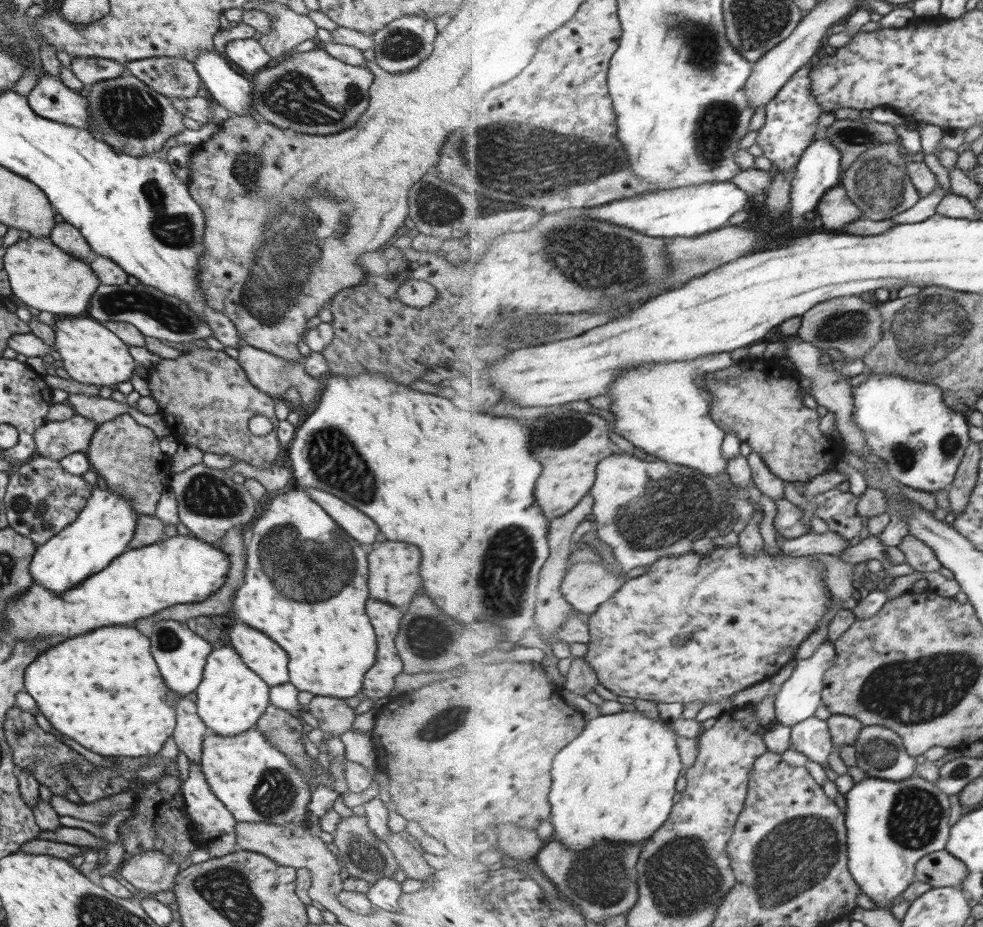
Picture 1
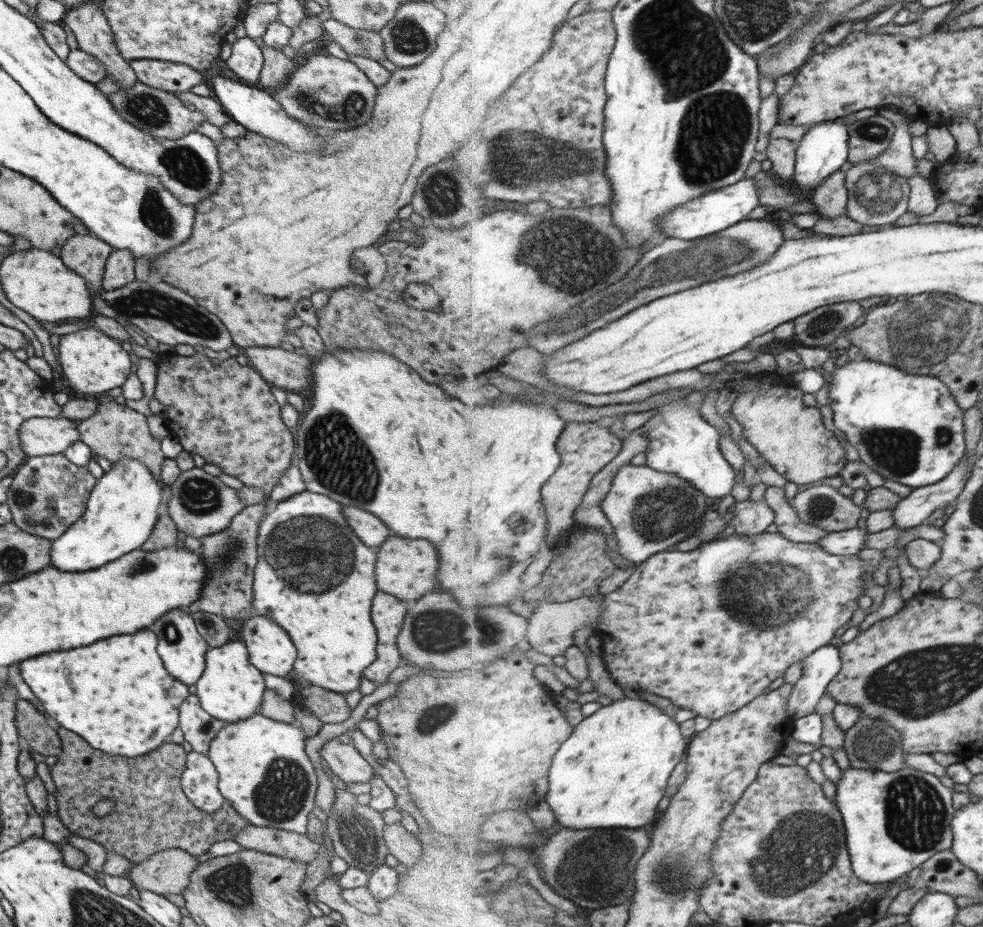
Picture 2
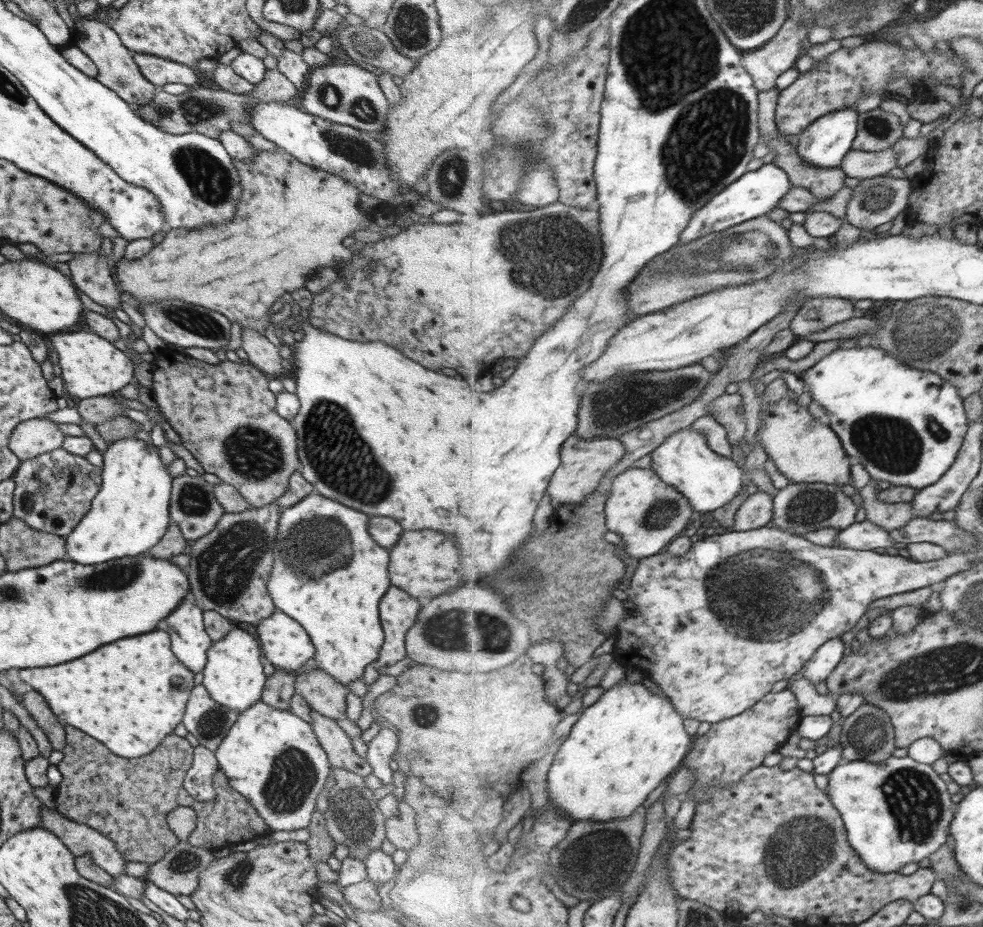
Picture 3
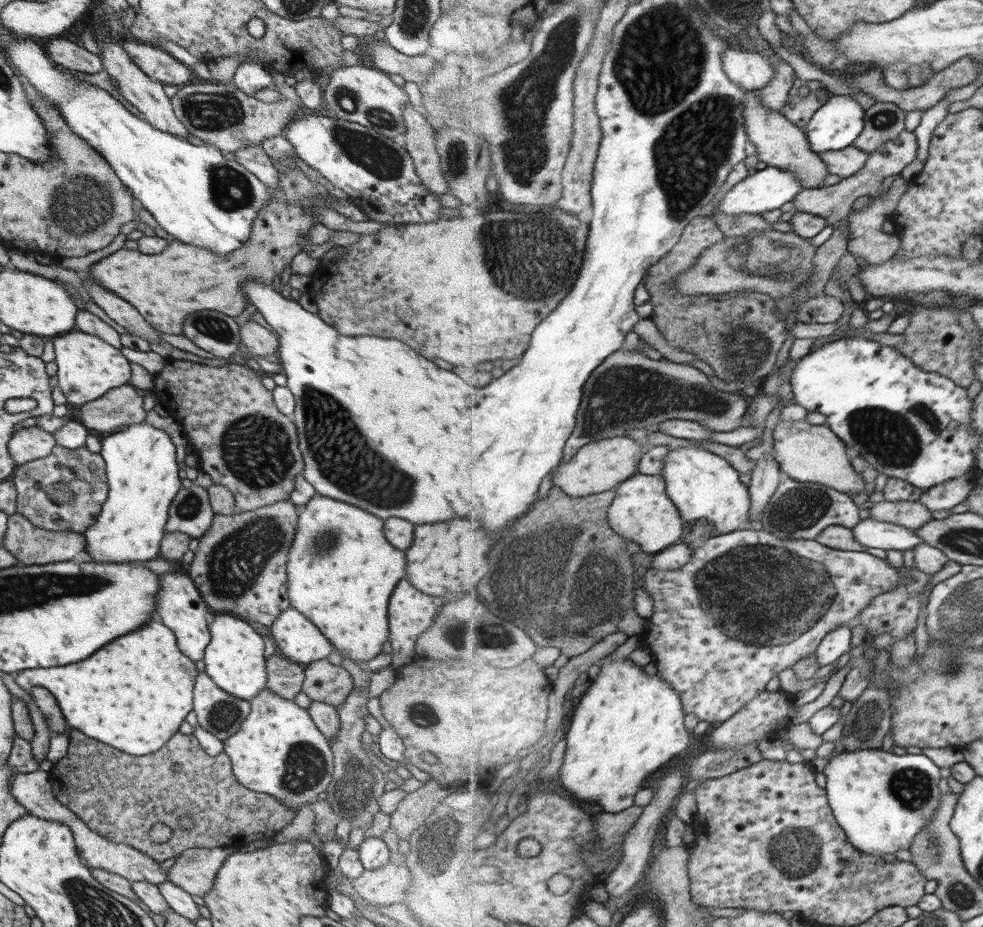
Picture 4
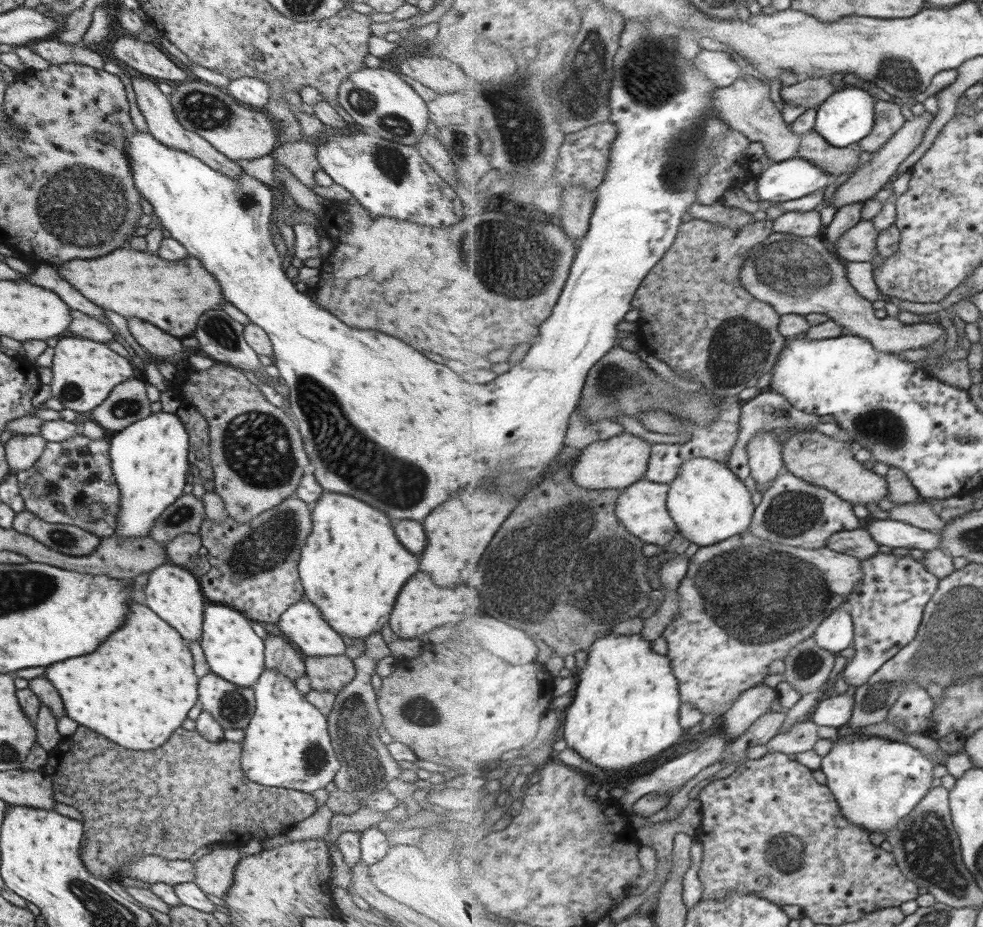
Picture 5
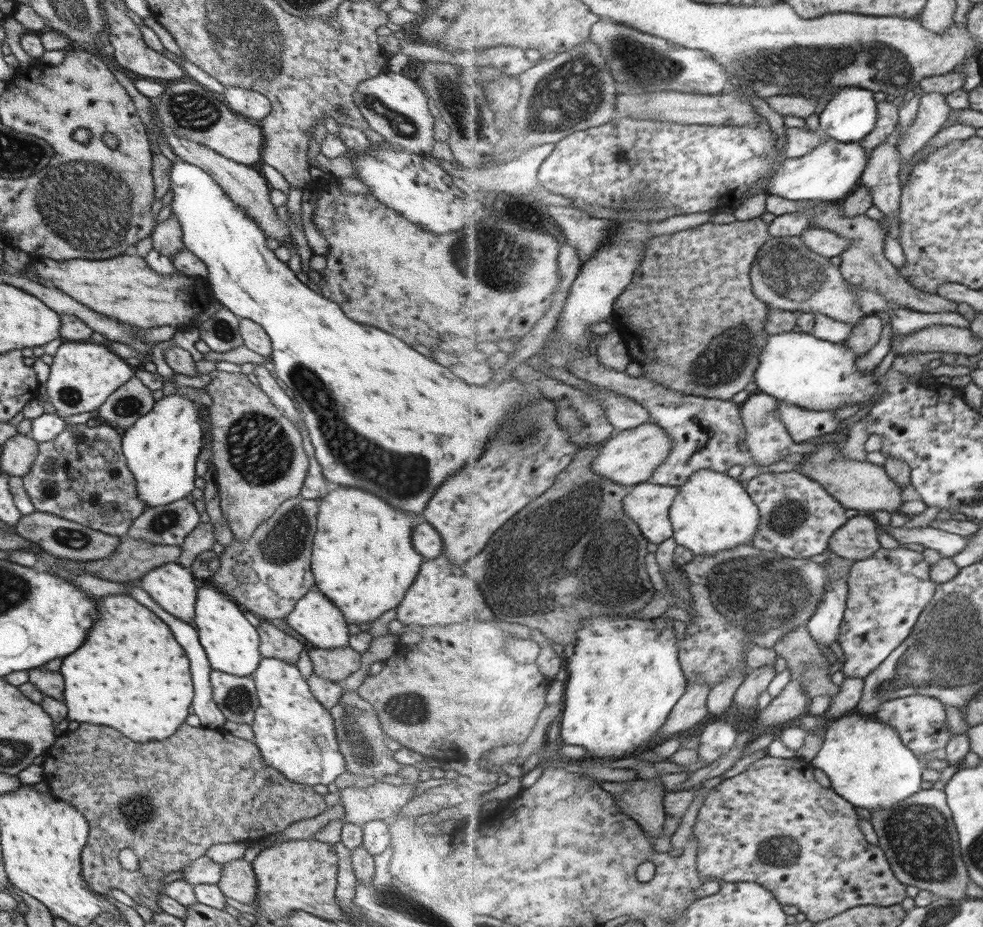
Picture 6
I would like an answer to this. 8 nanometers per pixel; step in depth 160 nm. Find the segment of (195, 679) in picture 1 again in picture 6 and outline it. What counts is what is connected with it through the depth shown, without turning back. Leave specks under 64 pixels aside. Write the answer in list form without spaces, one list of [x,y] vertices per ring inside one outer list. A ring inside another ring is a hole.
[[[169,562],[149,570],[137,582],[164,610],[192,624],[197,588],[190,569]]]

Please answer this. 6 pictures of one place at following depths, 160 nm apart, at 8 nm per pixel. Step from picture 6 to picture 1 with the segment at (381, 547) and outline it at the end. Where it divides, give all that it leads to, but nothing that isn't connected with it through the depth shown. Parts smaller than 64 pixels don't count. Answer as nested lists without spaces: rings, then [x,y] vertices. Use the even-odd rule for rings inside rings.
[[[299,487],[269,501],[268,509],[254,523],[246,550],[248,568],[245,581],[233,600],[231,615],[236,618],[234,621],[242,621],[260,630],[288,654],[289,681],[299,691],[344,700],[360,696],[366,672],[375,664],[377,657],[375,630],[364,610],[369,599],[368,552],[334,522],[306,488]]]

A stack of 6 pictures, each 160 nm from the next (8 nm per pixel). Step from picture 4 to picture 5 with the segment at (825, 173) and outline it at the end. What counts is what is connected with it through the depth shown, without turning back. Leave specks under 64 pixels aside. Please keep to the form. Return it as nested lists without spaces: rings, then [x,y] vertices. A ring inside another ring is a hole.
[[[755,72],[740,77],[732,86],[713,92],[713,108],[719,117],[732,129],[743,132],[754,142],[761,142],[766,149],[766,156],[774,163],[780,163],[800,157],[803,134],[795,134],[790,123],[784,120],[782,111],[772,101],[772,86],[769,81]]]

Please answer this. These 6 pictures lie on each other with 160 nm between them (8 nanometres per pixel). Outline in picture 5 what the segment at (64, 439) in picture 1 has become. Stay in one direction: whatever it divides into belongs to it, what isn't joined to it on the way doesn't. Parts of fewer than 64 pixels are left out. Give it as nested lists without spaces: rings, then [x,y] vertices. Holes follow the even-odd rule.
[[[14,435],[5,443],[5,457],[12,473],[28,470],[41,458],[46,439],[39,435]]]

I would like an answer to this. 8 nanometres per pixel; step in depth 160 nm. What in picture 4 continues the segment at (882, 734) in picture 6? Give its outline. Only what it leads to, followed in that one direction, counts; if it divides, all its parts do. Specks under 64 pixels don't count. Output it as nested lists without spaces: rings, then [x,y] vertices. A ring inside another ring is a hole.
[[[858,749],[856,751],[844,750],[838,756],[835,756],[826,767],[825,775],[827,776],[827,789],[829,790],[829,798],[831,805],[835,810],[835,815],[839,819],[839,823],[845,828],[851,841],[864,852],[873,855],[886,856],[886,854],[896,854],[900,850],[911,850],[912,843],[916,841],[917,836],[933,823],[937,810],[943,801],[942,788],[942,768],[930,755],[924,754],[919,750],[910,750],[905,755],[895,754],[893,751],[883,749]]]

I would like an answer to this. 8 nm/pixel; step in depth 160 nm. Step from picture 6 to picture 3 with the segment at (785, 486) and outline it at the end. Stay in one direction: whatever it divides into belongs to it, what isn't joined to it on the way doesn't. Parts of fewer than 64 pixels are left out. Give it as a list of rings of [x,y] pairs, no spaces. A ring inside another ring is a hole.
[[[791,482],[787,487],[784,487],[775,498],[775,513],[773,522],[782,530],[793,533],[794,535],[808,534],[816,532],[828,527],[839,528],[846,530],[853,524],[858,523],[859,506],[852,500],[848,494],[842,492],[840,485],[828,483],[794,483]]]

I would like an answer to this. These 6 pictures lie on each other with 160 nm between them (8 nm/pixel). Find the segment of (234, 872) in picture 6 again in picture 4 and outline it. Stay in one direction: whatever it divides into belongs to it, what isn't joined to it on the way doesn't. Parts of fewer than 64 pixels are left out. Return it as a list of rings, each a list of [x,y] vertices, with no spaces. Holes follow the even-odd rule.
[[[231,847],[187,848],[176,856],[167,880],[186,889],[192,896],[204,896],[214,886],[224,861],[235,851]]]

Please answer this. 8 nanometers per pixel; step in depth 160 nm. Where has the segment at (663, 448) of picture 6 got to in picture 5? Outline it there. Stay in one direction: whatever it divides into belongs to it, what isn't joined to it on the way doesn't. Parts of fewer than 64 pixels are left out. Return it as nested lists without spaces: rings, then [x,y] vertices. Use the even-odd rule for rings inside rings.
[[[624,433],[620,436],[601,440],[582,451],[575,465],[573,477],[581,487],[589,489],[627,489],[646,478],[654,455],[655,443],[648,442],[636,434]]]

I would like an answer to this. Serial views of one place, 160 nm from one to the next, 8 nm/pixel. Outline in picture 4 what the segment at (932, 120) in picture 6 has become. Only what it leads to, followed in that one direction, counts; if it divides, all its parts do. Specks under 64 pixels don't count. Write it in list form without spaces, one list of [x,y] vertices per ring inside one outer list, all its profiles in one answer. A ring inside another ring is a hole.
[[[904,131],[897,139],[892,139],[882,145],[870,158],[868,166],[864,170],[860,170],[856,176],[843,179],[843,181],[830,187],[822,188],[806,188],[794,202],[796,208],[800,211],[812,213],[822,216],[828,220],[828,224],[833,230],[838,230],[841,224],[850,218],[850,214],[854,212],[856,200],[867,196],[871,198],[879,193],[882,189],[882,183],[890,176],[901,175],[906,166],[910,166],[916,158],[918,158],[918,138],[912,131]]]

